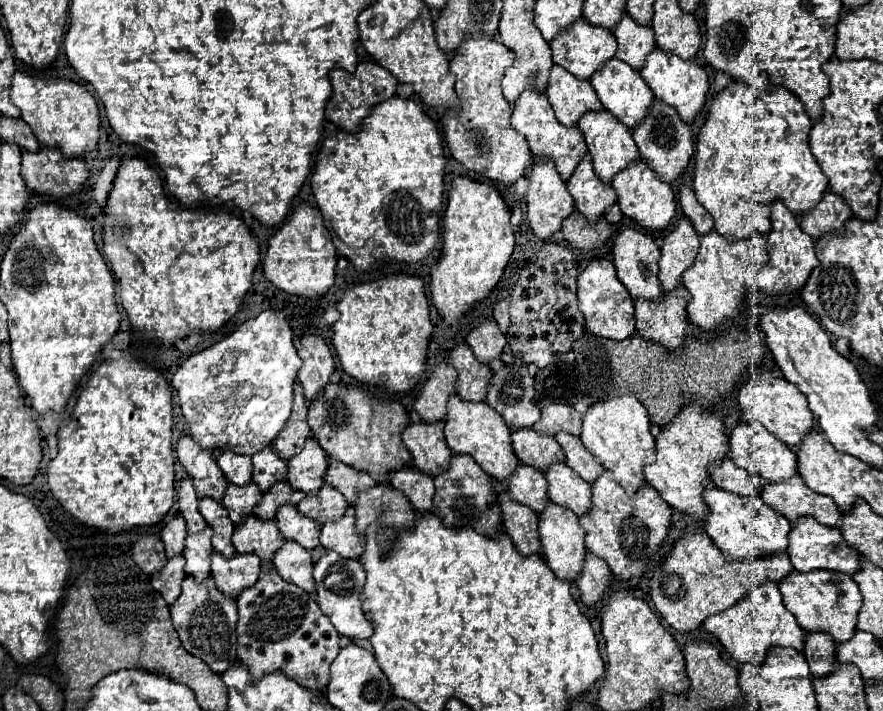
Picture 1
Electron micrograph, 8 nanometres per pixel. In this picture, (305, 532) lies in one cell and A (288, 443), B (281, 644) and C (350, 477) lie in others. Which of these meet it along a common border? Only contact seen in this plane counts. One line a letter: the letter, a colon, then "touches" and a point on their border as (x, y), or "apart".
A: apart
B: apart
C: apart

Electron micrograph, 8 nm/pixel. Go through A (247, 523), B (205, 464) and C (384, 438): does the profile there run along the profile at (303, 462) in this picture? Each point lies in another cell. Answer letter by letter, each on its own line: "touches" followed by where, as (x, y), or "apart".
A: apart
B: apart
C: touches (319, 444)

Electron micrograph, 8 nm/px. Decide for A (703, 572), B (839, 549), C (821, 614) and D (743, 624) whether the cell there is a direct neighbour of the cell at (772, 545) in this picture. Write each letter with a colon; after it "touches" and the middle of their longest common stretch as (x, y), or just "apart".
A: touches (734, 558)
B: touches (787, 537)
C: apart
D: apart

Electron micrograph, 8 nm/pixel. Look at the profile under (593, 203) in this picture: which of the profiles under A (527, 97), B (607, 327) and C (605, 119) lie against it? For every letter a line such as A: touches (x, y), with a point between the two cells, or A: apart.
A: touches (576, 166)
B: apart
C: touches (594, 170)

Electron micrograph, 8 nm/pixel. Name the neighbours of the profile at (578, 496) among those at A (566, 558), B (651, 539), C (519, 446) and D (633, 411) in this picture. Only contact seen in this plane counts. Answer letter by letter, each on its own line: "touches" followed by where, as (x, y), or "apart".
A: touches (564, 505)
B: touches (590, 501)
C: touches (553, 462)
D: apart

